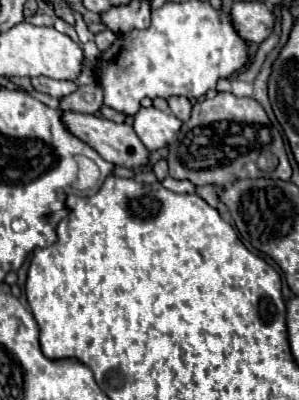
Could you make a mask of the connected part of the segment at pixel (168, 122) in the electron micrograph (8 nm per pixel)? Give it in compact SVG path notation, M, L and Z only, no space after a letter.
M141 107L135 115L135 133L139 135L139 139L143 141L143 145L149 151L161 149L163 145L167 145L181 127L181 121L175 115L163 113L155 107Z

